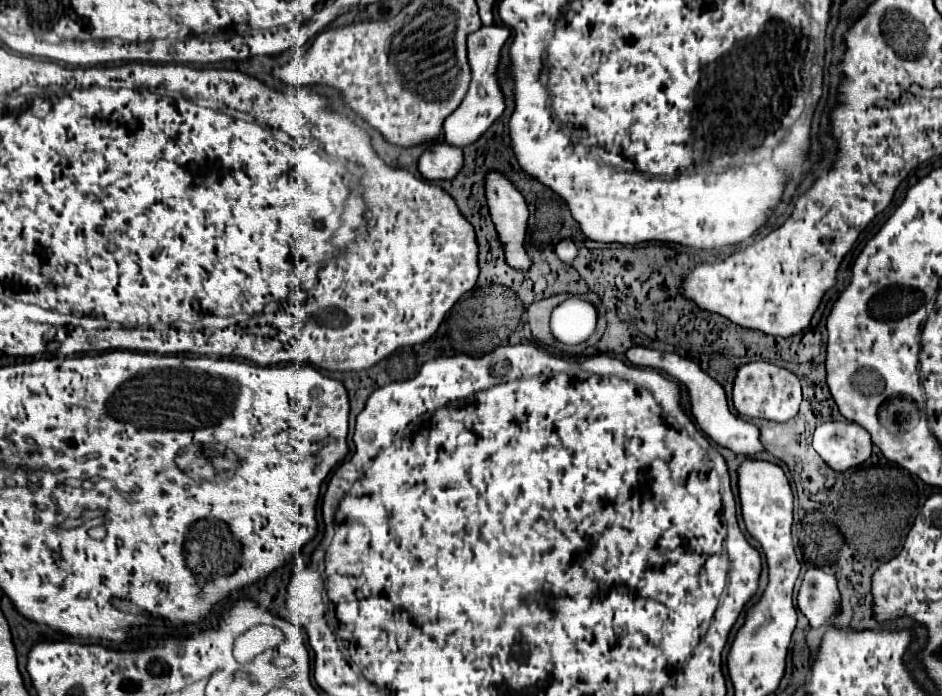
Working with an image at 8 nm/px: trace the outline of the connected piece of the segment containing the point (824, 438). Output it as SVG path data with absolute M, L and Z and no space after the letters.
M830 422L818 426L812 446L836 472L858 466L872 454L870 432L854 422Z

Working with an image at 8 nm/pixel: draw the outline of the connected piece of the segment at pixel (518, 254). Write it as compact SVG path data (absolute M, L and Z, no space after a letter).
M490 170L486 174L486 200L488 200L488 208L490 208L490 216L492 216L492 222L496 224L496 230L500 234L500 240L502 240L502 248L506 250L506 260L512 268L528 268L530 266L530 258L526 256L524 252L524 234L526 234L526 220L528 220L528 208L526 208L526 202L524 202L524 196L512 186L512 182L496 172L496 170Z

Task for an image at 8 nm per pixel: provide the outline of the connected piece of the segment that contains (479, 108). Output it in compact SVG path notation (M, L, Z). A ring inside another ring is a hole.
M482 26L476 32L468 34L468 64L472 72L470 88L462 100L462 104L444 120L444 140L452 146L468 146L484 134L490 124L504 112L504 96L498 86L498 60L500 60L500 48L508 40L510 30L504 26Z

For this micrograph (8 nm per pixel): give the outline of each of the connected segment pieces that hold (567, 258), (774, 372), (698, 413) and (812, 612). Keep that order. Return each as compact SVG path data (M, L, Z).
M562 240L556 244L556 256L564 262L564 264L570 264L578 254L578 248L572 240Z
M750 362L742 366L734 380L734 394L732 394L734 408L748 418L766 418L774 422L786 422L798 414L802 402L800 380L786 368L780 368L770 362Z
M634 346L634 348L630 348L630 350L626 352L626 358L628 358L634 366L664 370L668 376L672 376L672 378L676 378L678 382L682 382L682 384L686 386L686 390L688 390L688 396L690 396L690 412L692 412L692 416L696 418L700 430L702 430L710 440L714 440L716 444L720 444L720 446L724 446L724 448L730 448L730 450L736 452L736 454L744 454L744 456L752 456L752 454L764 450L764 446L762 446L760 440L758 440L758 428L756 428L752 422L748 422L748 420L744 420L744 418L740 418L740 416L736 416L736 414L730 412L724 388L722 388L714 378L710 378L710 376L700 368L700 364L696 364L694 360L684 358L684 356L676 354L676 352L672 352L672 354L670 354L670 352L658 352L658 350L644 348L644 346Z
M810 568L798 592L798 608L810 620L812 628L820 628L830 616L840 610L840 596L834 576L820 568Z

